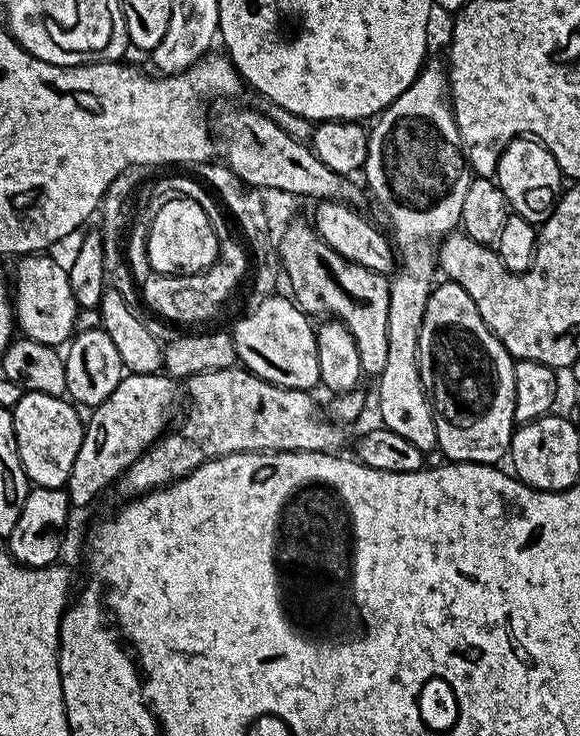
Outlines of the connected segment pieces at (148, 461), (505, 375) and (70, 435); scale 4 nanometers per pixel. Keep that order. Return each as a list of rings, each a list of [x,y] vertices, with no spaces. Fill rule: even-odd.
[[[243,366],[231,368],[210,368],[197,376],[187,377],[188,396],[192,399],[192,409],[188,412],[188,421],[184,424],[180,436],[173,440],[161,439],[147,454],[140,457],[135,465],[128,469],[126,481],[132,494],[147,494],[153,491],[155,480],[167,481],[179,478],[206,460],[214,460],[229,456],[235,452],[330,452],[339,453],[344,444],[344,432],[335,419],[329,418],[320,409],[318,401],[312,397],[311,391],[303,392],[297,388],[280,388],[276,384],[266,382],[249,372]],[[184,447],[185,460],[176,455]]]
[[[453,280],[433,287],[424,307],[424,317],[418,338],[420,351],[420,377],[424,390],[432,401],[432,413],[436,423],[436,448],[448,462],[461,464],[499,465],[500,459],[509,455],[516,419],[516,365],[502,342],[482,322],[474,298],[462,290]]]
[[[25,391],[23,395],[16,405],[11,405],[10,411],[24,473],[37,488],[63,489],[70,478],[74,458],[78,458],[78,450],[82,446],[85,417],[80,417],[81,409],[64,396],[30,391]]]

